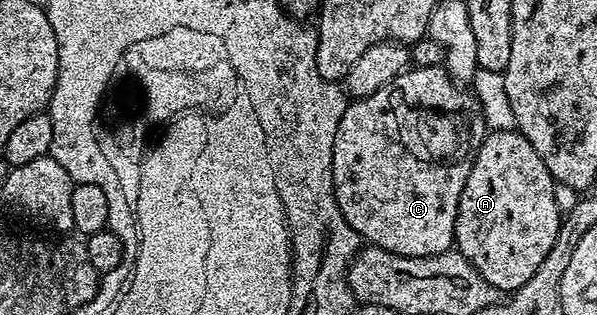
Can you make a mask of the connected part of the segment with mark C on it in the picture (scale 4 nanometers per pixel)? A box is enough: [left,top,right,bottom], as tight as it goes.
[332,65,486,258]

